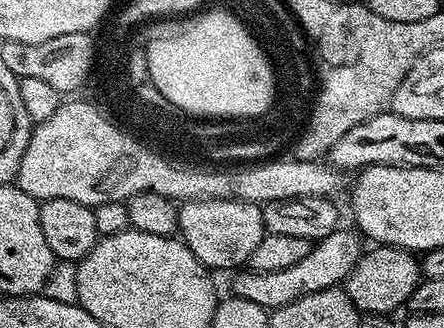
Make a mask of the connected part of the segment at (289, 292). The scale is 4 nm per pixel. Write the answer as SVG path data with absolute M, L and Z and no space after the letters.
M337 228L328 238L312 245L309 256L305 256L298 264L289 268L281 268L281 272L257 272L250 268L243 268L234 275L230 293L241 300L253 300L253 304L266 306L273 311L279 306L289 304L309 292L321 292L330 286L340 285L346 279L347 273L355 266L361 253L358 233Z

